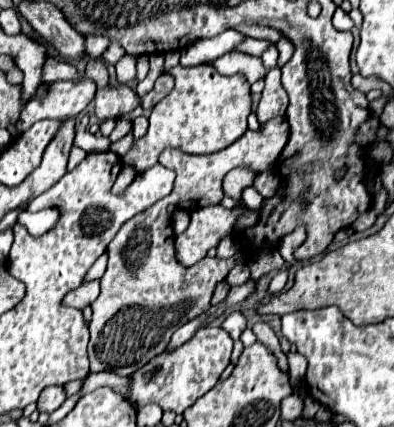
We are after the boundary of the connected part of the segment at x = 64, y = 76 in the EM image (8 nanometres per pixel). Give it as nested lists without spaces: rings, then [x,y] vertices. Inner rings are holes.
[[[52,56],[47,57],[42,69],[43,81],[49,83],[57,80],[77,80],[78,78],[79,71],[73,68],[72,64],[57,61]]]

